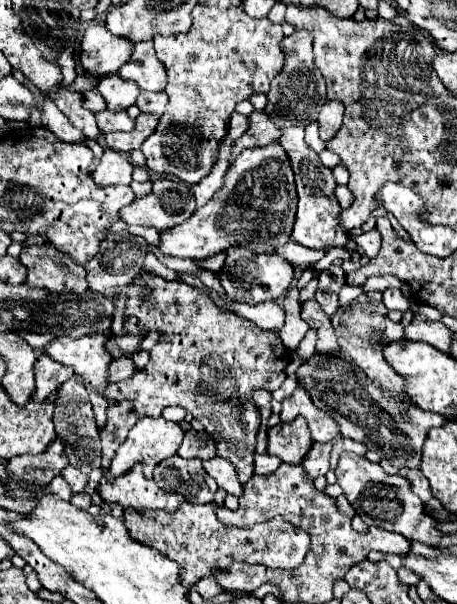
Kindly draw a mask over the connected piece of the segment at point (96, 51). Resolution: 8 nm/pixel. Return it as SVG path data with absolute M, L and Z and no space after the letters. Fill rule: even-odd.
M90 25L80 45L80 65L96 79L118 73L118 69L130 61L132 43L124 37L114 37L104 25Z

